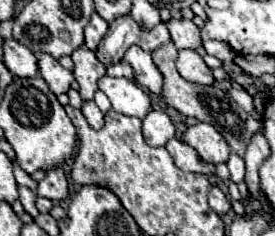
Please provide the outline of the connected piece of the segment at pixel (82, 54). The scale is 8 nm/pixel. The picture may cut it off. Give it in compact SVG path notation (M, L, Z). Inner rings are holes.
M84 46L72 52L72 60L74 60L74 78L80 86L80 96L82 100L92 100L94 92L98 90L96 82L106 74L106 68L102 62L98 62L96 54Z

